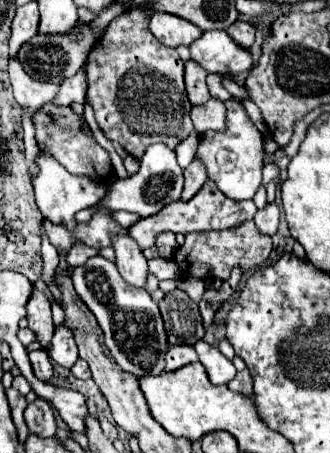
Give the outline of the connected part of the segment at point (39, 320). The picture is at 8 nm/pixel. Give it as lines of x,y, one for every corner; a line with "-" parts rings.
33,290
33,296
27,304
27,320
29,328
35,332
37,342
43,350
49,348
51,336
53,336
53,322
51,322
51,304
45,294
39,290

